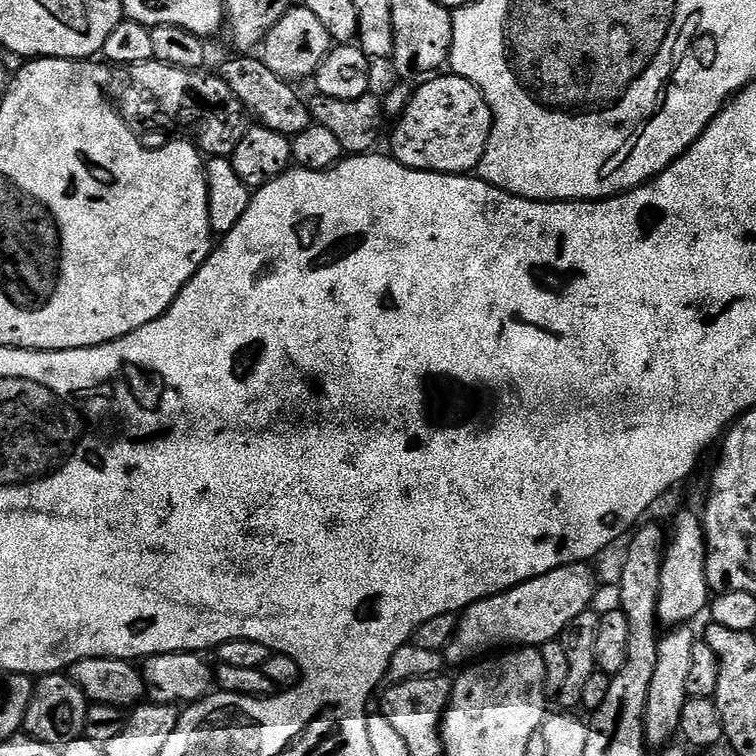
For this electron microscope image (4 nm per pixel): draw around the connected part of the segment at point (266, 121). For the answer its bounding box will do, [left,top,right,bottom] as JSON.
[218,54,313,138]

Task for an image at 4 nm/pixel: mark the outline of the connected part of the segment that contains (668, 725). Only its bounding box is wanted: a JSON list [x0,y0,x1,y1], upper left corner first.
[644,626,698,749]

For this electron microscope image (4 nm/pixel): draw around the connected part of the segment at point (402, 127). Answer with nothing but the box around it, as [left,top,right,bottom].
[391,74,492,174]

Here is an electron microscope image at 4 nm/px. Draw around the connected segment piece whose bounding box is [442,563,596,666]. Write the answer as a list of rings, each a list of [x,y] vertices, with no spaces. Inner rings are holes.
[[[583,563],[550,570],[550,574],[514,586],[509,592],[500,592],[489,600],[470,605],[459,617],[456,635],[442,653],[445,661],[449,665],[468,666],[505,646],[539,646],[563,637],[570,622],[593,607],[596,576],[588,568],[591,567]]]

